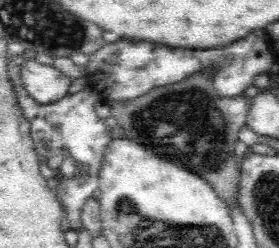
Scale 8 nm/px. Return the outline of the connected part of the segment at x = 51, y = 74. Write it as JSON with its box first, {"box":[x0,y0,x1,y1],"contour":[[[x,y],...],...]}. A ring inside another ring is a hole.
{"box":[18,60,71,105],"contour":[[[37,60],[24,61],[19,66],[18,86],[39,105],[53,104],[65,97],[71,78],[50,65]]]}

